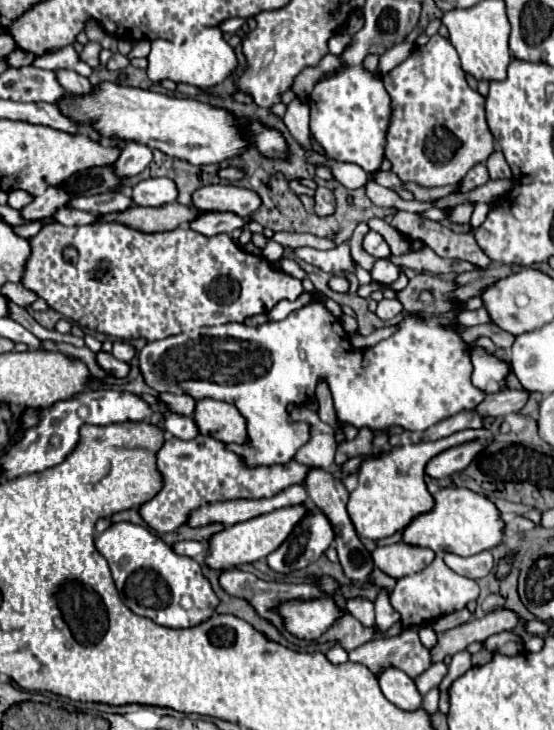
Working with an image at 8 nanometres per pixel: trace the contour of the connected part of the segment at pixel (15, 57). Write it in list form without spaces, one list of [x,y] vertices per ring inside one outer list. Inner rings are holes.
[[[20,49],[12,51],[8,57],[6,57],[6,63],[8,67],[24,67],[24,65],[32,65],[34,57],[30,57],[30,53],[22,53]]]

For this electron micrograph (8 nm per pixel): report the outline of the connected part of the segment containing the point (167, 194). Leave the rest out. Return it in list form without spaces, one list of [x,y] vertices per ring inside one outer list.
[[[154,177],[154,179],[146,179],[140,181],[138,185],[134,185],[132,189],[132,201],[134,205],[140,207],[160,207],[166,203],[176,201],[176,185],[174,181],[166,179],[166,177]]]

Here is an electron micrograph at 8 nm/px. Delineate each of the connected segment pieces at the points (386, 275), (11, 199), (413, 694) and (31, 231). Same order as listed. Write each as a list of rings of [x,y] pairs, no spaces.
[[[376,259],[370,275],[372,275],[374,281],[390,285],[390,283],[394,283],[398,279],[398,267],[388,259]]]
[[[14,191],[14,193],[8,195],[8,207],[18,209],[18,211],[20,211],[22,207],[26,207],[30,201],[32,201],[32,197],[30,197],[28,193],[22,193],[22,191]]]
[[[386,669],[386,673],[382,673],[378,681],[384,697],[396,707],[404,711],[416,711],[422,707],[422,695],[418,693],[416,683],[400,669]]]
[[[32,221],[32,223],[24,223],[24,225],[14,225],[14,227],[12,227],[12,231],[14,231],[18,237],[24,237],[24,239],[34,237],[40,229],[42,229],[42,221]]]

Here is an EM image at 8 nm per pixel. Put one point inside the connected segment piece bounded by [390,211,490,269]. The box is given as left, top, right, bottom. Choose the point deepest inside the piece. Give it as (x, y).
(443, 241)

